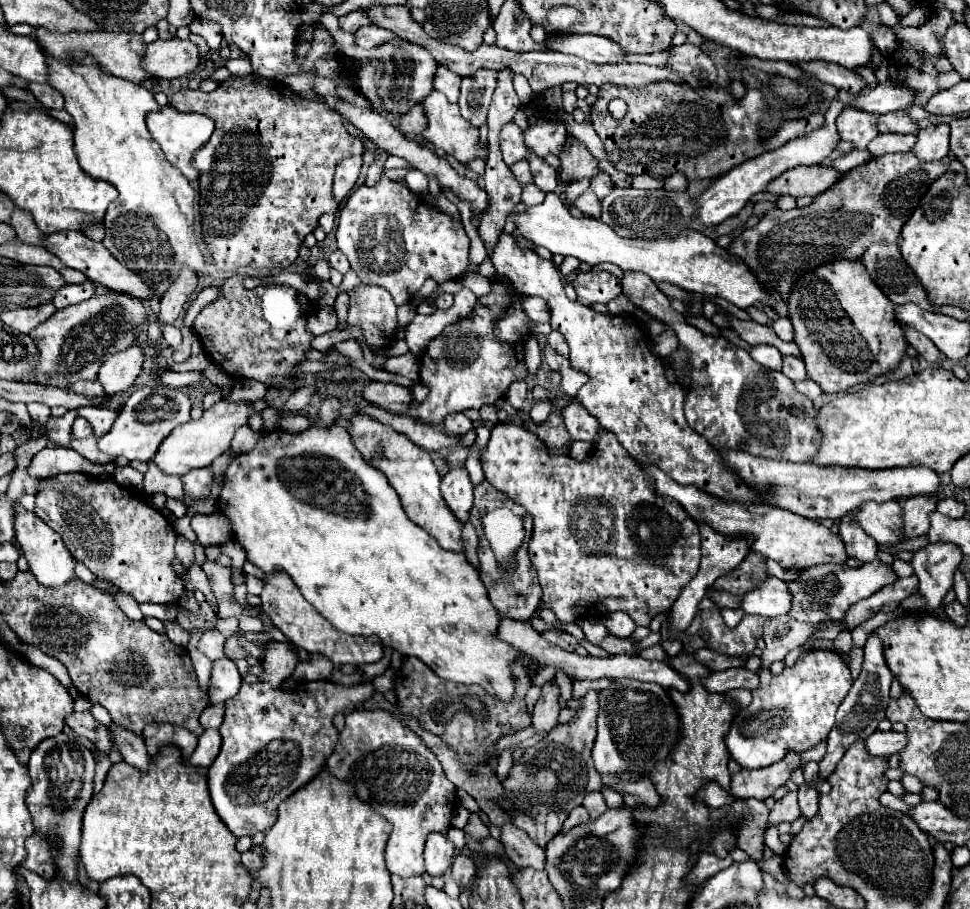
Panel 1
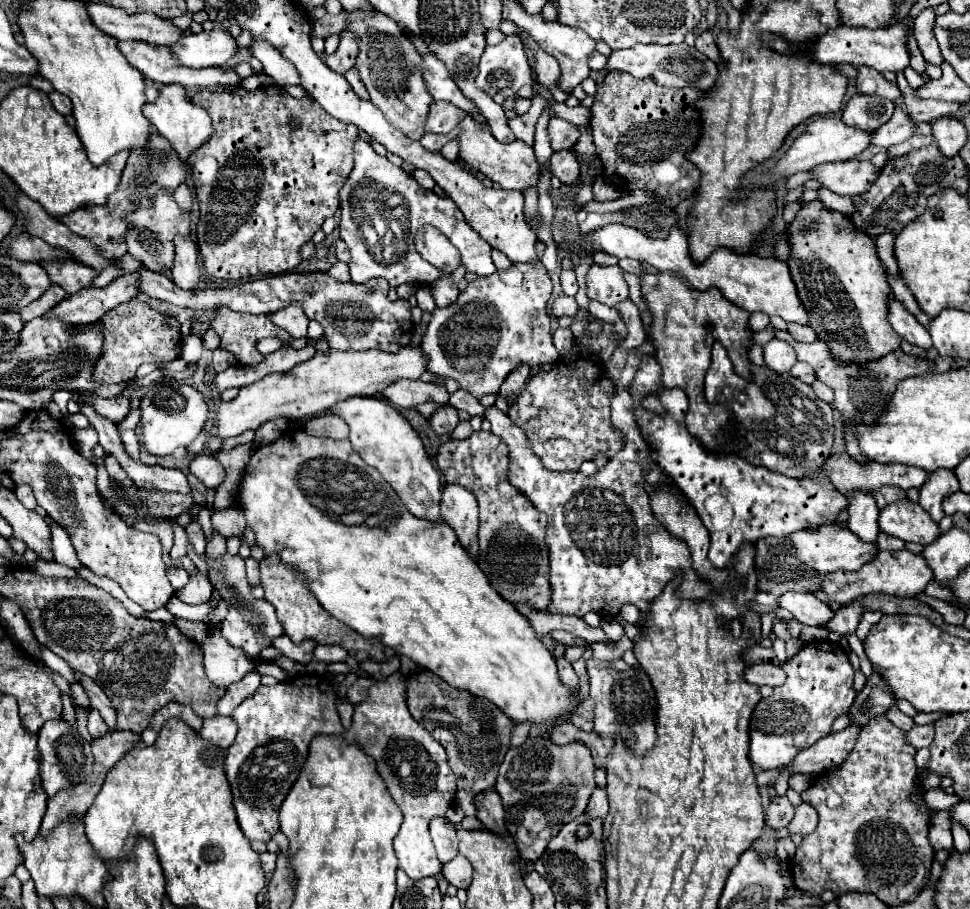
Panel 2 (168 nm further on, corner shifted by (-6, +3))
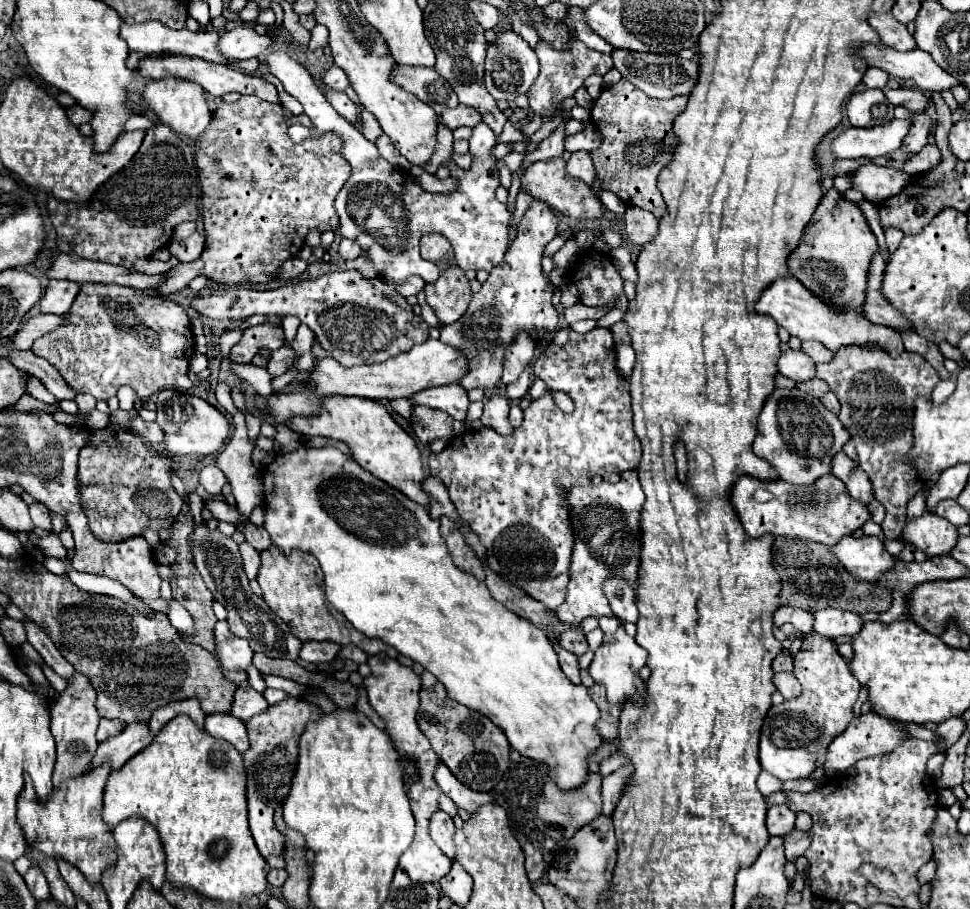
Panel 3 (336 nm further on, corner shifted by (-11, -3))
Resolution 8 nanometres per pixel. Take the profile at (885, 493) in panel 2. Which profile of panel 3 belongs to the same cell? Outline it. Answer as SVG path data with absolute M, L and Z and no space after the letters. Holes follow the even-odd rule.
M857 348L837 350L833 362L817 366L817 378L825 380L831 392L839 396L839 420L851 436L843 452L867 472L875 498L885 506L887 516L881 524L885 536L889 540L899 540L905 526L907 502L923 488L917 470L909 462L915 396L931 394L939 382L937 370L919 354L903 352L897 358L889 358L889 354L877 348Z

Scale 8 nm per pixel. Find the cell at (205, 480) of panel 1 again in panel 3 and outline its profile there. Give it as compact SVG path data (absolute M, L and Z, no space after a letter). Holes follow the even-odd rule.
M209 464L199 472L199 482L209 494L217 496L217 494L221 494L221 488L227 484L227 478L215 464Z

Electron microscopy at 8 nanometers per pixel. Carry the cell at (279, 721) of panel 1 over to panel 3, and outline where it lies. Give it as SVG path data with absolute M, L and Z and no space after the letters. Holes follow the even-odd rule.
M289 698L281 704L269 706L265 714L257 714L245 722L249 732L249 750L243 754L247 768L247 804L249 804L249 826L251 834L257 842L257 848L263 856L281 856L285 852L285 838L275 828L273 812L287 798L291 778L297 766L297 740L303 734L303 726L307 720L317 720L323 712L301 698Z

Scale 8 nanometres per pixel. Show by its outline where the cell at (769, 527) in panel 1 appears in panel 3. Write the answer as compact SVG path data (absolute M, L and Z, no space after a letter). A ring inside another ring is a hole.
M853 536L843 538L837 546L833 546L833 552L845 570L855 574L859 580L873 582L895 566L895 558L885 550L883 542L873 536L865 536L861 540L855 540Z

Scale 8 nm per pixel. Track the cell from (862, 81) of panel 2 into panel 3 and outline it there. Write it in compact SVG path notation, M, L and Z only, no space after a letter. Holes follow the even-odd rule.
M883 88L885 96L893 106L905 106L909 112L925 112L931 100L915 88L897 88L897 90L887 90Z

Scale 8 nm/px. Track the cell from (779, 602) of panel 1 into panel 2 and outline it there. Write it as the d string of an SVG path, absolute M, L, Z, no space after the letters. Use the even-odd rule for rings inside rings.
M784 592L778 598L778 608L788 610L796 620L808 626L820 626L832 618L830 606L818 600L812 592Z

